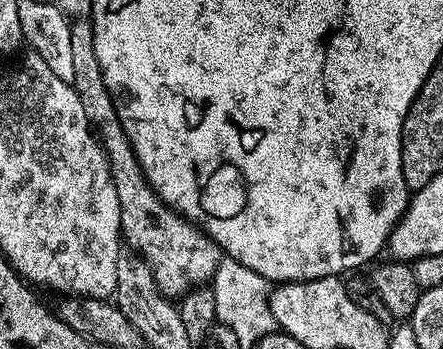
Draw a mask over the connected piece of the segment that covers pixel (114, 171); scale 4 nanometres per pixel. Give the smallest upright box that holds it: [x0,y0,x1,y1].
[69,20,223,299]

